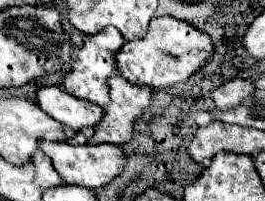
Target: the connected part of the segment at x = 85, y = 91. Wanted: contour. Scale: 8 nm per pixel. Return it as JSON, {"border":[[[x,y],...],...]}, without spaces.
{"border":[[[113,26],[105,28],[99,34],[87,36],[83,48],[79,48],[77,58],[73,62],[71,72],[63,78],[63,88],[73,94],[75,98],[83,98],[89,100],[93,104],[99,106],[107,106],[107,102],[111,102],[111,96],[107,94],[107,78],[111,78],[111,74],[119,74],[115,70],[115,54],[119,52],[119,48],[125,44],[123,34],[119,34],[119,30],[115,30]]]}

